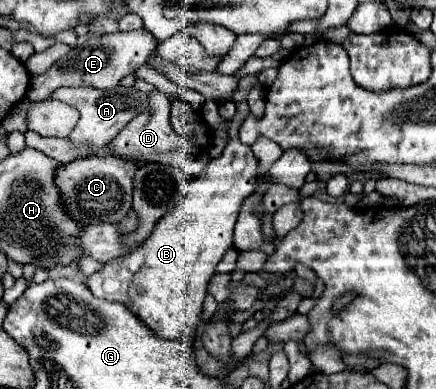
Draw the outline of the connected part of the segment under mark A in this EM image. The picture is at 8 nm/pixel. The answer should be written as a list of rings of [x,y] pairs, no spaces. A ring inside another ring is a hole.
[[[116,85],[114,89],[108,89],[108,91],[90,89],[90,87],[78,87],[78,89],[60,87],[60,89],[52,91],[48,99],[64,101],[80,111],[80,121],[74,127],[70,141],[74,141],[74,145],[90,143],[96,149],[94,155],[98,155],[98,149],[102,149],[110,139],[114,139],[118,135],[118,131],[124,129],[136,115],[140,115],[144,109],[148,109],[148,93],[142,93],[134,87],[122,87],[122,85]]]

